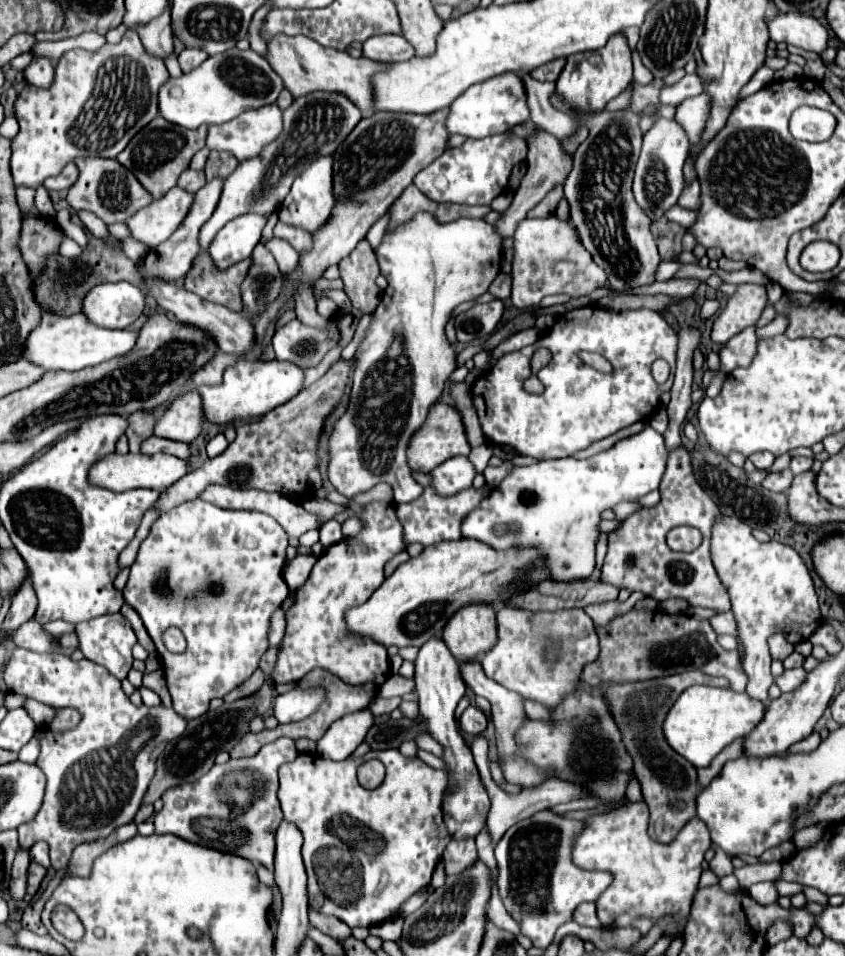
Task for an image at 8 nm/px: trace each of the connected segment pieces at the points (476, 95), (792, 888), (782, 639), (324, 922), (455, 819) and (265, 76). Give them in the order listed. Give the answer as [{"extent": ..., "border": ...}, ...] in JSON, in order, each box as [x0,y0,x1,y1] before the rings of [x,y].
[{"extent":[446,73,530,139],"border":[[[504,73],[492,77],[490,81],[476,83],[468,87],[452,105],[446,119],[446,129],[450,135],[464,135],[472,139],[482,139],[494,133],[504,133],[514,125],[530,119],[530,111],[526,109],[526,93],[522,89],[522,79],[516,73]]]},{"extent":[774,881,802,895],"border":[[[776,881],[774,887],[776,887],[778,895],[794,895],[794,893],[802,891],[800,883],[788,883],[788,881]]]},{"extent":[768,633,794,661],"border":[[[776,633],[768,639],[768,647],[770,647],[772,659],[780,661],[784,661],[794,651],[794,645],[788,643],[786,637],[781,633]]]},{"extent":[308,907,352,939],"border":[[[310,907],[310,911],[308,911],[308,915],[310,915],[310,925],[312,925],[312,927],[320,929],[322,933],[326,933],[326,935],[330,935],[330,937],[334,937],[334,939],[346,939],[346,937],[352,935],[352,933],[350,933],[350,927],[348,927],[344,921],[336,919],[336,917],[328,917],[328,915],[324,915],[324,913],[318,913],[318,911],[314,911],[312,907]]]},{"extent":[414,637,491,841],"border":[[[432,637],[426,645],[422,645],[416,657],[414,681],[416,681],[420,717],[428,729],[428,735],[444,747],[442,761],[446,763],[446,771],[448,771],[448,787],[446,787],[448,795],[442,799],[444,825],[450,837],[456,841],[476,837],[486,825],[486,815],[490,811],[491,802],[488,791],[478,775],[478,769],[474,765],[472,751],[466,745],[464,737],[460,735],[460,729],[454,717],[456,705],[462,699],[466,685],[462,681],[462,675],[458,673],[458,663],[454,655],[448,651],[444,641],[438,641],[438,637]]]},{"extent":[158,47,282,129],"border":[[[234,47],[226,53],[208,57],[202,65],[198,65],[198,69],[192,69],[180,79],[168,79],[160,89],[158,109],[166,121],[184,129],[198,129],[202,123],[220,125],[248,109],[276,103],[282,89],[282,79],[274,69],[270,69],[270,63],[264,57],[252,49],[240,51]]]}]

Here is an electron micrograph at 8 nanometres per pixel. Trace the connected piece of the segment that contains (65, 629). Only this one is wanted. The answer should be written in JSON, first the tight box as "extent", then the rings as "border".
{"extent":[42,620,75,637],"border":[[[63,620],[52,621],[50,623],[47,623],[46,625],[43,625],[42,627],[56,637],[60,637],[65,633],[71,633],[75,631],[74,625]]]}

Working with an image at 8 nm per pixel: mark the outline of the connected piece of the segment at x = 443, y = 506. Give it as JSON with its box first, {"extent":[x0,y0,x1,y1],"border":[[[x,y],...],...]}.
{"extent":[396,485,490,547],"border":[[[484,485],[482,489],[470,487],[468,491],[462,491],[458,497],[438,497],[436,493],[430,493],[430,487],[426,487],[418,501],[396,507],[398,519],[406,531],[406,543],[420,543],[424,547],[430,547],[436,545],[438,541],[456,541],[462,535],[460,533],[462,517],[466,517],[466,513],[470,513],[470,509],[474,509],[474,505],[478,505],[478,501],[482,501],[486,493],[490,493],[488,485]]]}

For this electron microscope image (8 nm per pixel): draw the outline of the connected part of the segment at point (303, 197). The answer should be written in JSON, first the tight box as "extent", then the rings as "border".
{"extent":[278,155,334,233],"border":[[[320,155],[314,159],[296,179],[294,185],[284,199],[284,203],[278,209],[280,221],[286,221],[290,225],[302,225],[306,231],[312,233],[312,229],[318,229],[326,217],[330,217],[330,209],[334,207],[334,197],[332,197],[332,157],[330,155]]]}

